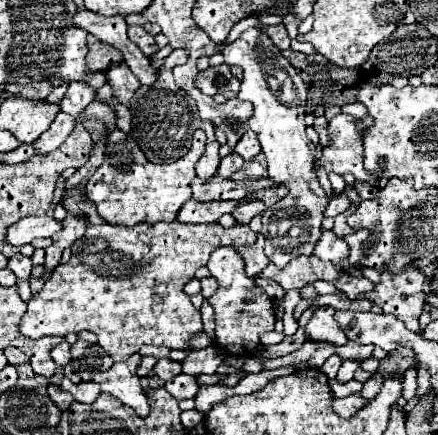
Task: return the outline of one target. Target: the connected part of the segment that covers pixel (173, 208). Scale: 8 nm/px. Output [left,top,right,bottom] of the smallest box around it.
[87,127,205,225]

